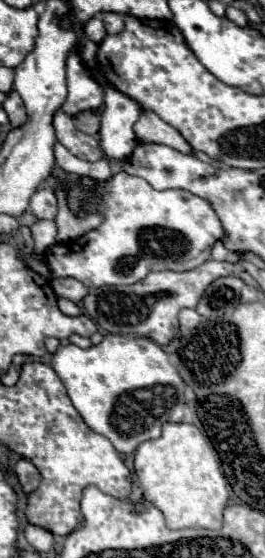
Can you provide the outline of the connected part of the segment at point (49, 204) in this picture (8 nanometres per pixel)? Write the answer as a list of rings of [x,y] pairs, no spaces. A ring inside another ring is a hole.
[[[41,187],[31,197],[31,213],[37,219],[55,219],[57,215],[57,197],[51,187]]]

